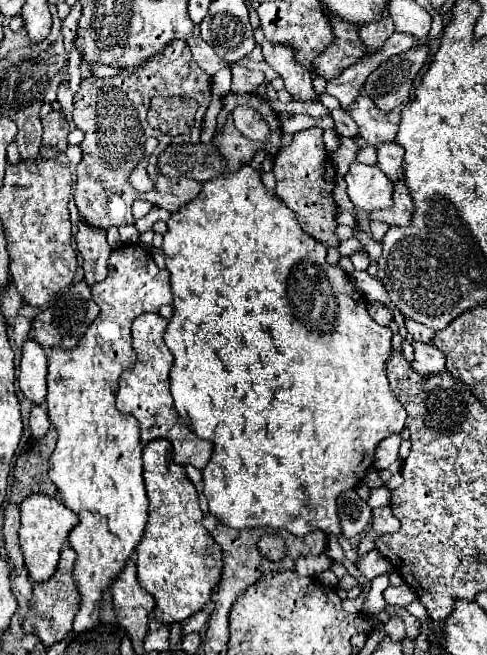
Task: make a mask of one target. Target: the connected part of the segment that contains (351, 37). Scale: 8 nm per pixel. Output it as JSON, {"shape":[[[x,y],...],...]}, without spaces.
{"shape":[[[330,16],[330,24],[336,30],[336,42],[320,58],[316,58],[316,74],[330,80],[338,76],[344,68],[352,66],[364,56],[364,44],[358,38],[358,26],[348,26],[348,22],[340,22],[340,18]]]}

